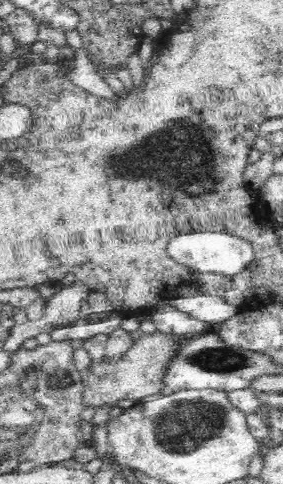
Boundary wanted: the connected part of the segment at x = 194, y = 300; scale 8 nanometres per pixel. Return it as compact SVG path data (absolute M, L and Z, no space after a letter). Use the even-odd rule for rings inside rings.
M195 294L193 297L173 298L169 305L181 313L190 315L193 319L213 326L227 321L239 309L239 306L228 304L221 296L201 294Z

